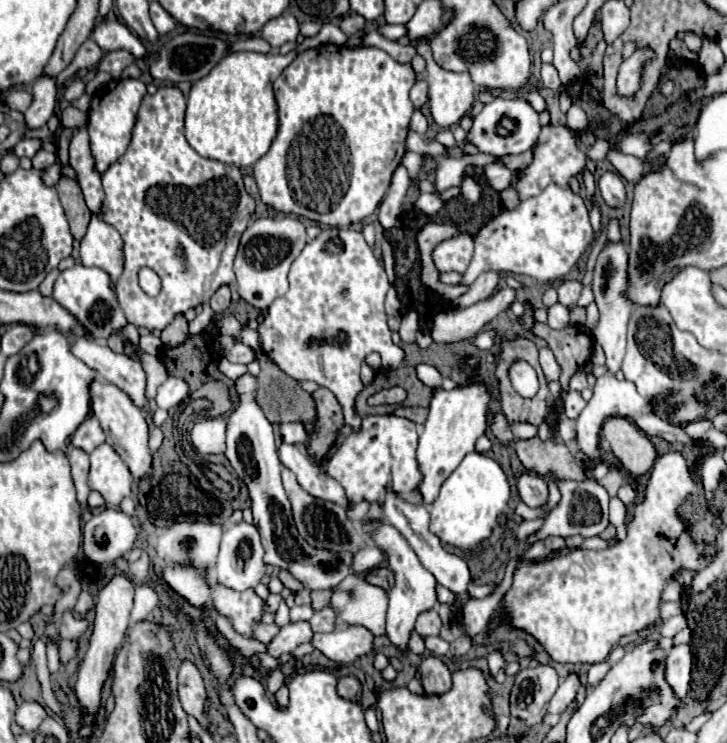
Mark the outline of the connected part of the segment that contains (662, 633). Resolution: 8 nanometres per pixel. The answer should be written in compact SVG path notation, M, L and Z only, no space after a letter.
M683 613L674 616L660 627L658 630L659 637L674 637L676 633L687 627L687 620Z

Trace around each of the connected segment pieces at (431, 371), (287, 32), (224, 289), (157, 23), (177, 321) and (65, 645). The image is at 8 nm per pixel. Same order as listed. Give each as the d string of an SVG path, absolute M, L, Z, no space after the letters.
M420 363L418 367L416 367L416 373L418 373L418 379L426 385L426 387L430 387L430 389L438 389L438 387L444 387L444 389L452 389L452 387L456 387L456 383L454 381L450 381L450 379L444 379L440 373L438 373L438 369L434 367L434 365L428 365L428 363Z
M284 11L280 17L268 21L268 23L264 25L264 31L262 31L262 37L264 37L274 49L278 49L280 45L284 45L284 43L288 43L288 41L296 41L298 35L300 35L300 23L298 23L298 19L296 19L292 13L288 13L288 11Z
M222 285L210 299L210 307L214 309L214 313L222 313L226 307L230 305L230 287Z
M158 1L150 3L150 17L152 17L154 27L158 29L160 35L166 35L166 33L170 33L176 27L176 21L162 9L162 5Z
M178 315L178 317L174 317L174 321L168 327L162 329L160 339L164 345L176 347L186 339L186 335L188 335L188 321L184 315Z
M62 641L60 643L60 661L68 665L72 659L78 657L78 641Z

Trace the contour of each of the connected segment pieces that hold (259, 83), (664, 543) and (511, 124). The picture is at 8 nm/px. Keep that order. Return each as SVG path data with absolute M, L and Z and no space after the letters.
M238 51L226 55L206 77L196 81L190 89L186 107L186 141L194 147L194 151L200 153L202 157L230 163L236 167L252 167L276 139L280 119L278 119L278 103L274 97L274 81L292 63L294 57L296 51L288 55Z
M680 453L660 455L652 467L652 475L646 487L646 499L636 507L634 525L628 523L628 535L614 547L604 551L572 549L566 555L552 555L544 561L522 559L514 569L512 587L502 595L500 609L488 623L488 633L492 633L502 621L508 621L512 629L522 629L530 633L544 651L558 663L600 663L608 657L614 645L618 645L622 635L640 633L656 617L660 607L660 593L664 579L672 577L678 569L702 569L710 547L692 545L686 523L676 515L676 507L692 493L696 479Z
M494 99L492 103L486 103L484 109L476 115L472 129L468 131L466 139L462 143L456 143L452 147L446 147L446 155L448 157L466 157L464 145L470 143L474 145L478 151L488 153L488 155L520 155L526 151L532 151L532 147L538 141L538 133L540 133L540 121L538 121L538 113L534 111L534 107L526 101L510 101L510 99Z

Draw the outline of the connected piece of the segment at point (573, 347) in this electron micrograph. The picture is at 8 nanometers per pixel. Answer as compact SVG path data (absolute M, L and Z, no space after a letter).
M534 323L534 335L544 339L554 353L558 365L562 367L560 383L562 387L568 387L570 377L584 367L584 363L592 355L592 337L584 327L568 325L566 329L552 329L544 323Z

